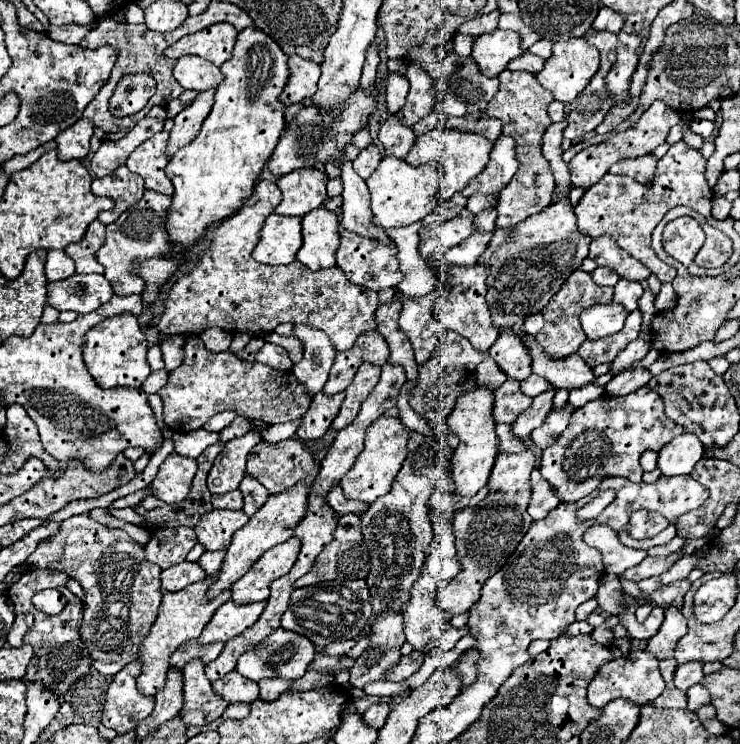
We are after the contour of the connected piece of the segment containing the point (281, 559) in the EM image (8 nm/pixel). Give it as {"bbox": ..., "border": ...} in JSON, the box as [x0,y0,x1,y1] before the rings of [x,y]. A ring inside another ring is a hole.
{"bbox":[232,536,300,604],"border":[[[294,536],[286,540],[280,546],[270,548],[260,556],[260,560],[254,562],[254,566],[232,586],[232,600],[236,604],[252,604],[268,600],[270,584],[288,574],[294,566],[298,552],[300,552],[300,540]]]}

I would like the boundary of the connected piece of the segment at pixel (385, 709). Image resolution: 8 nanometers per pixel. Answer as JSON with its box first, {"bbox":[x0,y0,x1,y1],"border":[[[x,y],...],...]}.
{"bbox":[364,702,390,728],"border":[[[376,702],[374,706],[370,706],[366,712],[364,712],[364,720],[372,726],[372,728],[382,728],[384,726],[384,722],[386,722],[386,718],[388,718],[388,714],[390,714],[390,704],[386,704],[386,702]]]}

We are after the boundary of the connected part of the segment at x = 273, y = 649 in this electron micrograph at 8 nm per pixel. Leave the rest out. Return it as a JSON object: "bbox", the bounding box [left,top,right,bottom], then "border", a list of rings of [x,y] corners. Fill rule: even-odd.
{"bbox":[236,628,316,682],"border":[[[278,628],[268,638],[264,638],[260,644],[256,644],[250,652],[242,654],[236,670],[254,682],[260,682],[264,678],[276,678],[276,676],[282,676],[286,680],[296,680],[304,676],[310,662],[314,660],[314,654],[316,654],[316,648],[306,636]]]}

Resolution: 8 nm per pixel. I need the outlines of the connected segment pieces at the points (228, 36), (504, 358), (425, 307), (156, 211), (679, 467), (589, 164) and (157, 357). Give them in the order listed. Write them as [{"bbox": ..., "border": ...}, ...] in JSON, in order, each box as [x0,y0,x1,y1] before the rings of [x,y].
[{"bbox":[164,24,236,66],"border":[[[214,24],[210,28],[204,28],[196,34],[188,34],[180,38],[176,44],[164,50],[166,58],[178,60],[186,54],[194,54],[200,58],[210,60],[212,64],[220,66],[232,56],[232,48],[236,42],[236,28],[232,24]]]},{"bbox":[490,326,532,380],"border":[[[522,326],[506,328],[500,332],[498,342],[490,348],[490,356],[496,360],[498,368],[516,380],[524,380],[532,374],[532,360],[530,352],[522,344]]]},{"bbox":[400,288,446,364],"border":[[[434,288],[430,294],[422,298],[410,298],[402,302],[402,314],[400,314],[400,330],[410,338],[414,346],[414,358],[418,364],[424,364],[440,340],[446,336],[446,330],[440,328],[440,324],[434,320],[434,300],[440,296],[438,288]]]},{"bbox":[96,190,170,296],"border":[[[146,190],[142,200],[134,204],[130,210],[122,212],[118,220],[106,226],[106,244],[96,252],[96,260],[106,268],[104,276],[112,284],[114,294],[128,296],[128,294],[140,294],[144,290],[144,282],[130,274],[132,262],[140,258],[154,258],[154,256],[166,256],[170,252],[170,240],[166,234],[166,210],[170,206],[170,196],[158,194],[154,190]]]},{"bbox":[658,434,704,476],"border":[[[680,434],[658,454],[658,468],[664,476],[690,474],[694,464],[704,456],[704,444],[694,434]]]},{"bbox":[568,102,680,188],"border":[[[654,102],[642,116],[640,120],[624,130],[624,132],[618,132],[616,136],[604,140],[602,144],[598,146],[588,146],[584,148],[582,152],[578,152],[570,162],[568,162],[568,170],[570,170],[570,176],[572,176],[572,186],[582,186],[582,188],[590,188],[594,186],[606,172],[608,168],[618,162],[618,160],[624,160],[624,158],[636,158],[636,156],[644,156],[644,154],[650,154],[658,144],[662,144],[670,132],[670,128],[674,124],[678,124],[680,116],[676,110],[672,110],[670,106],[666,106],[664,102]]]},{"bbox":[148,346,164,370],"border":[[[152,346],[148,350],[148,364],[152,370],[162,370],[164,368],[164,360],[162,360],[162,352],[160,352],[160,346]]]}]

